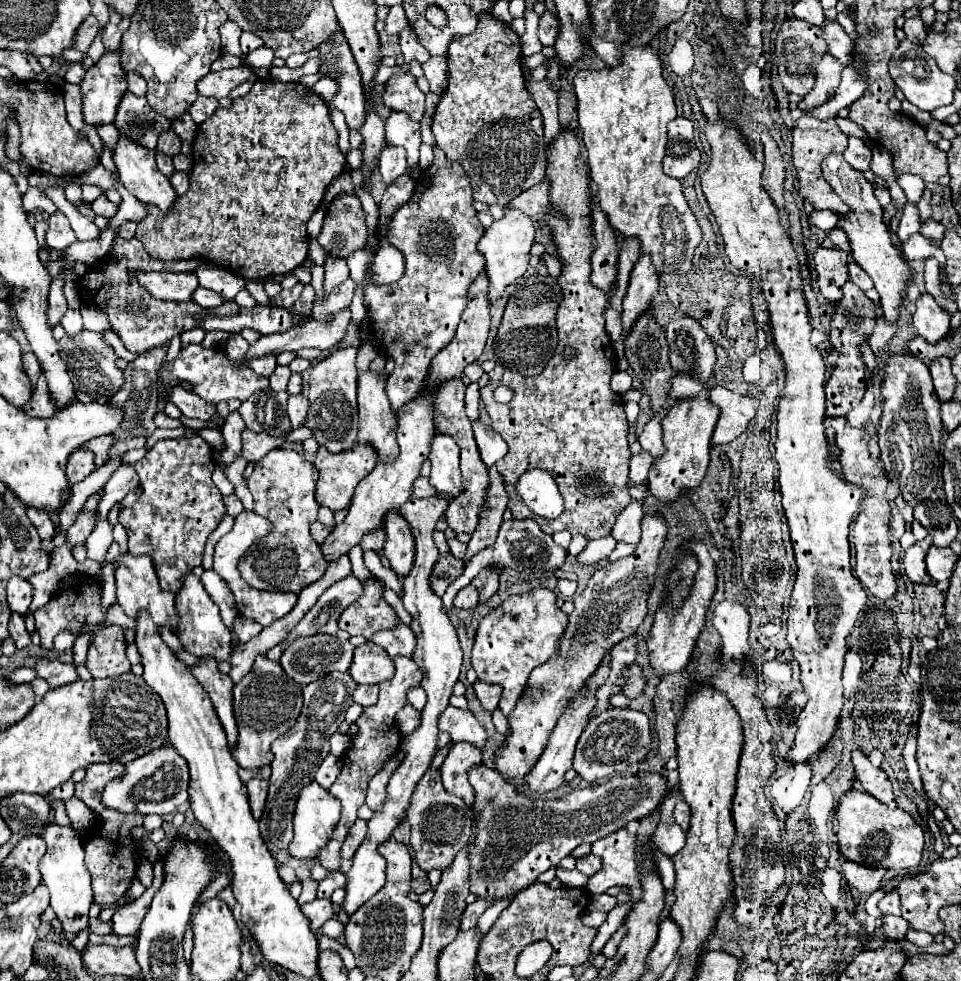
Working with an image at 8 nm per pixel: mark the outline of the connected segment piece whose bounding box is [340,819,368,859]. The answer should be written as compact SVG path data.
M356 819L356 823L352 825L352 829L348 831L348 835L346 835L344 843L342 843L342 851L340 851L342 859L352 859L354 857L356 849L360 847L360 843L366 837L366 831L368 831L366 829L366 821L364 819Z

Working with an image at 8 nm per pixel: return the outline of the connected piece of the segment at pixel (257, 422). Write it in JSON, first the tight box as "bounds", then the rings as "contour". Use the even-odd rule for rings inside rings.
{"bounds":[238,389,290,437],"contour":[[[266,389],[246,399],[240,405],[238,413],[242,415],[248,429],[252,429],[254,433],[270,433],[276,437],[284,431],[290,431],[290,421],[286,417],[286,401],[288,391],[276,393]]]}

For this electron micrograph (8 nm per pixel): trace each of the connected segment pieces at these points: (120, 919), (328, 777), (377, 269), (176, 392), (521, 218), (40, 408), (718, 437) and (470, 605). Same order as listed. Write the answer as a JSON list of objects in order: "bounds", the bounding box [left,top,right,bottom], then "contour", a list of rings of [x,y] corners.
[{"bounds":[112,857,164,935],"contour":[[[158,857],[156,861],[152,861],[152,867],[154,867],[154,881],[152,885],[144,891],[142,897],[138,897],[136,901],[124,905],[122,909],[118,909],[112,917],[114,921],[114,933],[116,935],[136,935],[138,929],[140,929],[140,923],[144,919],[144,913],[150,909],[150,901],[154,897],[154,893],[158,891],[158,887],[162,885],[162,877],[164,877],[164,871],[162,871],[162,859]]]},{"bounds":[316,753,342,789],"contour":[[[330,753],[330,755],[322,761],[322,765],[318,767],[318,771],[316,771],[316,783],[320,783],[324,789],[328,789],[328,787],[334,783],[334,779],[338,777],[340,769],[342,769],[342,759],[340,759],[340,757],[334,757],[334,755]]]},{"bounds":[372,239,404,285],"contour":[[[380,239],[378,251],[372,261],[372,283],[374,285],[390,285],[396,283],[404,273],[404,257],[390,245],[386,239]]]},{"bounds":[168,385,216,421],"contour":[[[178,385],[174,389],[170,389],[170,395],[168,397],[182,411],[182,415],[186,415],[186,417],[196,417],[196,419],[206,421],[216,411],[216,405],[210,405],[210,403],[202,401],[198,395],[192,395],[192,393],[184,391]]]},{"bounds":[478,209,534,303],"contour":[[[504,209],[504,219],[494,221],[490,229],[486,229],[484,237],[478,243],[478,251],[484,255],[486,259],[486,275],[490,281],[490,289],[488,289],[488,303],[496,303],[504,289],[514,283],[518,277],[522,277],[528,269],[528,261],[530,261],[530,247],[534,245],[534,225],[530,221],[528,215],[524,215],[522,211],[516,209]]]},{"bounds":[22,371,56,415],"contour":[[[42,371],[42,377],[38,379],[38,383],[36,383],[36,389],[34,389],[30,401],[22,407],[22,411],[26,415],[52,415],[56,411],[56,407],[54,407],[54,403],[50,399],[50,391],[48,391],[44,371]]]},{"bounds":[708,387,758,445],"contour":[[[724,387],[710,389],[708,399],[720,407],[720,417],[718,417],[714,435],[712,435],[714,445],[730,443],[740,433],[744,433],[748,423],[754,419],[756,407],[758,407],[758,401],[754,397],[738,395]]]},{"bounds":[454,585,480,609],"contour":[[[466,585],[464,589],[458,591],[454,605],[458,609],[474,609],[478,605],[478,595],[480,595],[480,591],[474,585]]]}]

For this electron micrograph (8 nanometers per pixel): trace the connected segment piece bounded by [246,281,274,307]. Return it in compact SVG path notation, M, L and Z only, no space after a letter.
M248 281L248 283L246 283L246 289L250 291L250 295L252 295L260 305L264 305L264 307L274 307L272 299L266 295L266 291L264 291L264 287L262 287L260 281Z

